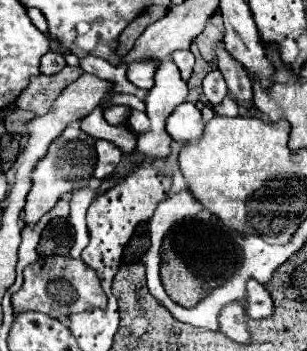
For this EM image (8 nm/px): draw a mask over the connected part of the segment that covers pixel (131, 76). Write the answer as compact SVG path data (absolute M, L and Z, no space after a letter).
M157 61L153 63L133 63L127 67L127 78L139 89L149 91L153 87L153 73L157 69Z

